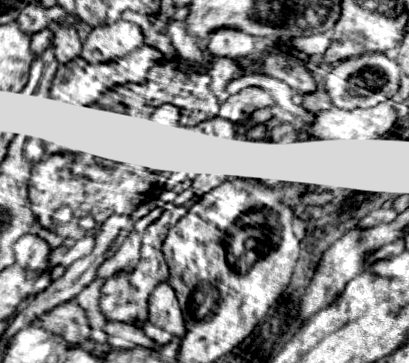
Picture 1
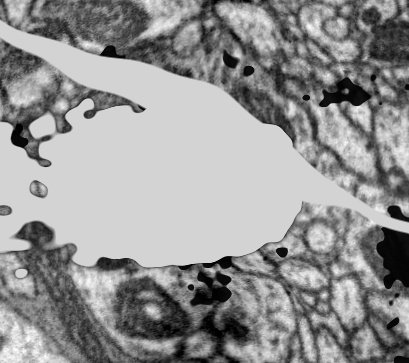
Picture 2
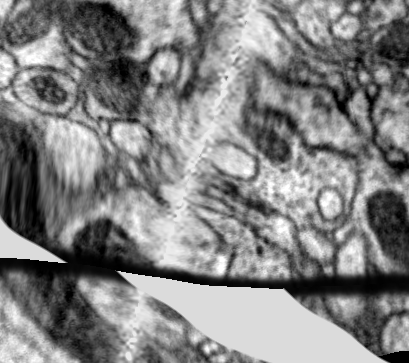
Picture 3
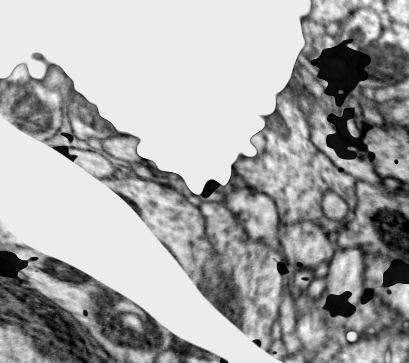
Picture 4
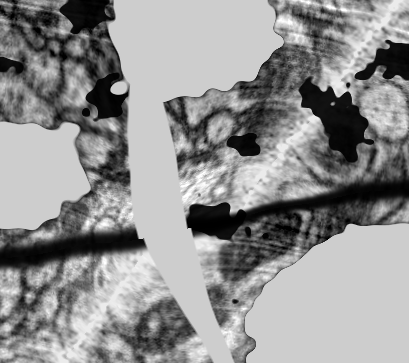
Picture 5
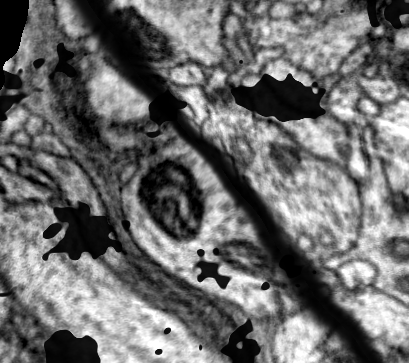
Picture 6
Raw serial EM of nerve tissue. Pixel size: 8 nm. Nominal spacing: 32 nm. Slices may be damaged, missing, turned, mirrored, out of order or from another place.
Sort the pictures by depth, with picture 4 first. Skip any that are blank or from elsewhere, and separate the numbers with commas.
4, 2, 3, 5, 1, 6

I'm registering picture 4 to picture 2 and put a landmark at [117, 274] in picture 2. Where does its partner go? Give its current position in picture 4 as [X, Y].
[89, 290]

